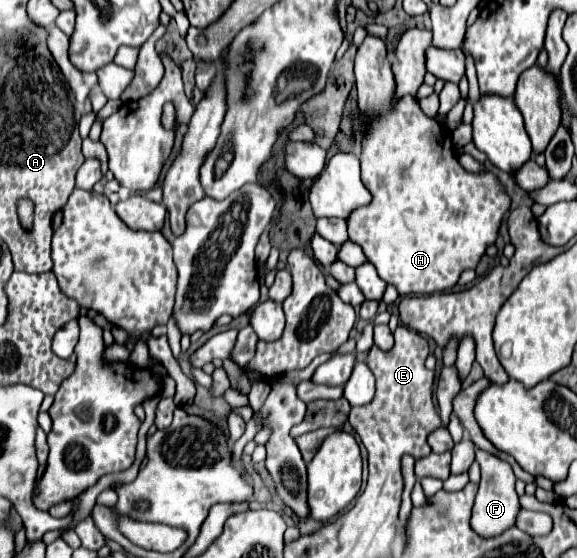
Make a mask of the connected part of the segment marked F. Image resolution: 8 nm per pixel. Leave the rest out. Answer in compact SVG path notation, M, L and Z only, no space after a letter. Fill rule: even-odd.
M475 450L475 462L481 466L481 482L471 514L471 528L483 538L493 538L515 526L517 514L521 510L519 496L515 492L515 474L509 464L483 450Z

